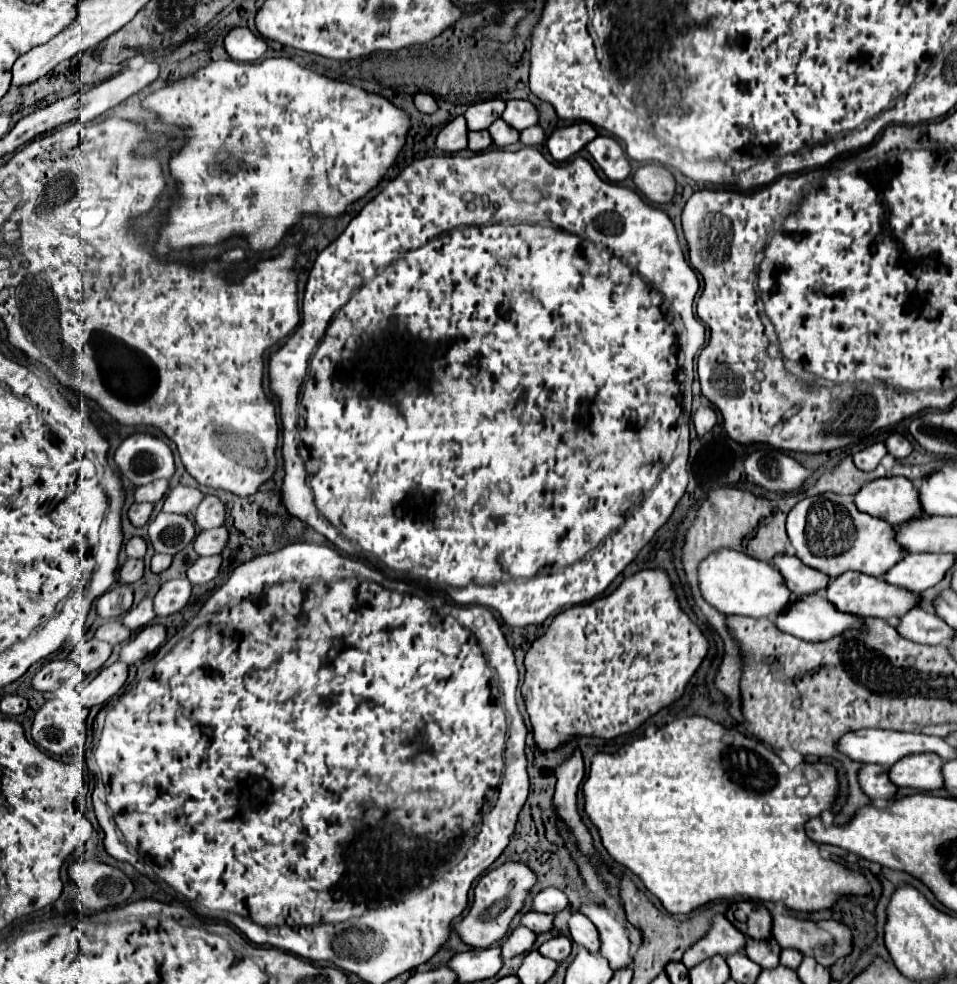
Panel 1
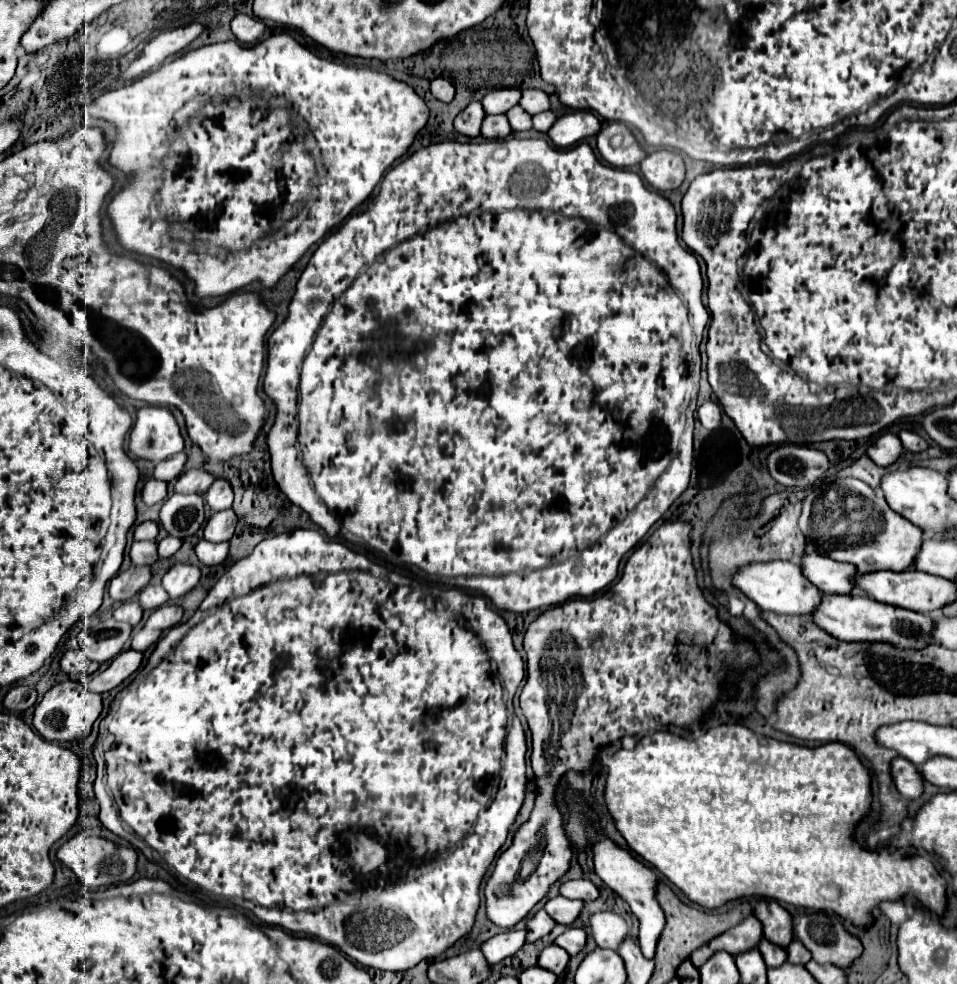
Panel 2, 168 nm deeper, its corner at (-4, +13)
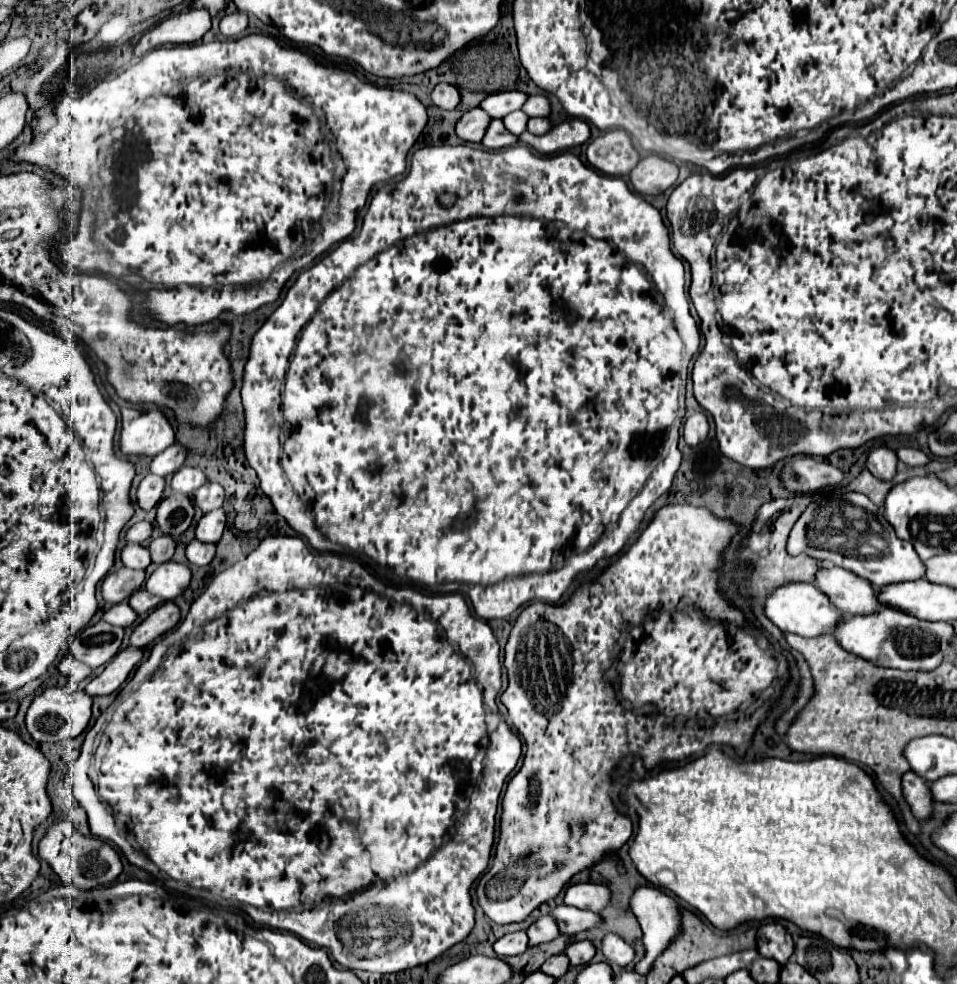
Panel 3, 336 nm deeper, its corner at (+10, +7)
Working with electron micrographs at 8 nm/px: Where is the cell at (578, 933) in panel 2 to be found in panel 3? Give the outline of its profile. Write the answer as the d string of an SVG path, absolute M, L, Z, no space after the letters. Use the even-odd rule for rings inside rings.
M570 942L566 948L564 948L564 956L568 956L570 964L572 966L582 966L582 964L588 964L594 956L594 946L592 942Z

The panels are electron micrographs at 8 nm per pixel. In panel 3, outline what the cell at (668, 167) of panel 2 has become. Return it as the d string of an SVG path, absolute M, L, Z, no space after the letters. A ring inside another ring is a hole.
M650 154L642 158L630 172L634 190L642 196L656 196L668 190L678 178L678 166L666 158Z

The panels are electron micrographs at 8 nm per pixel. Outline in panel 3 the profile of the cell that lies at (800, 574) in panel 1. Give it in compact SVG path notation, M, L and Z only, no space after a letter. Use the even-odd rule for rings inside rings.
M820 568L814 586L822 590L832 606L836 606L842 614L872 614L874 610L880 608L874 590L866 580L858 578L856 574L850 574L848 570L842 568Z

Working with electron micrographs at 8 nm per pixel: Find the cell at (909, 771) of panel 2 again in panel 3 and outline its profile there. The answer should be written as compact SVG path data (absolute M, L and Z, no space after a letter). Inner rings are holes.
M904 772L902 774L902 796L918 820L924 820L930 816L932 796L930 796L928 782L922 776L914 772Z

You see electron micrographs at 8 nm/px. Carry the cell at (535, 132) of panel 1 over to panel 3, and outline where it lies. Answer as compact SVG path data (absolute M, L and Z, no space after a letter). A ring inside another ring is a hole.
M530 118L528 120L528 132L532 134L546 134L550 130L548 118Z

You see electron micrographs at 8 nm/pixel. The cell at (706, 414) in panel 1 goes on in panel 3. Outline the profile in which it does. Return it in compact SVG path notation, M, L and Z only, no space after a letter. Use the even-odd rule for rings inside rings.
M704 412L692 414L684 424L684 440L688 446L696 446L704 442L708 436L708 418Z

